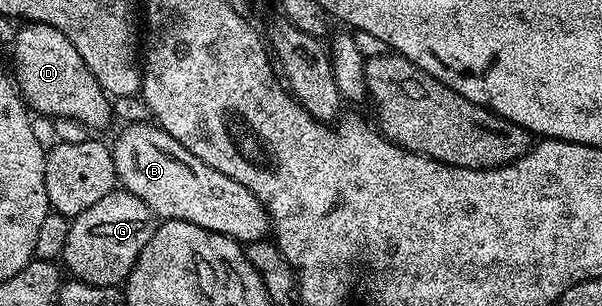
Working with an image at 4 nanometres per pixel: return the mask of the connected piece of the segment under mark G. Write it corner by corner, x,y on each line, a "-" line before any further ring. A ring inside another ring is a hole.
117,189
69,223
63,263
66,271
68,266
68,275
92,286
119,288
134,269
142,249
146,249
146,241
156,232
158,219
134,193

